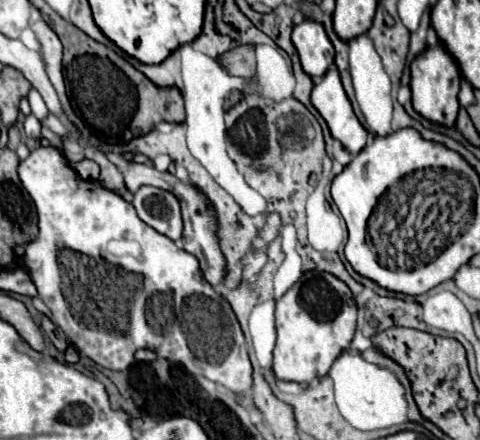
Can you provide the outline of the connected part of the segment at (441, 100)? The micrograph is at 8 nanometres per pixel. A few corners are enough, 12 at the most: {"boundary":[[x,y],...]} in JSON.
{"boundary":[[438,41],[412,61],[414,109],[454,125],[462,81]]}

